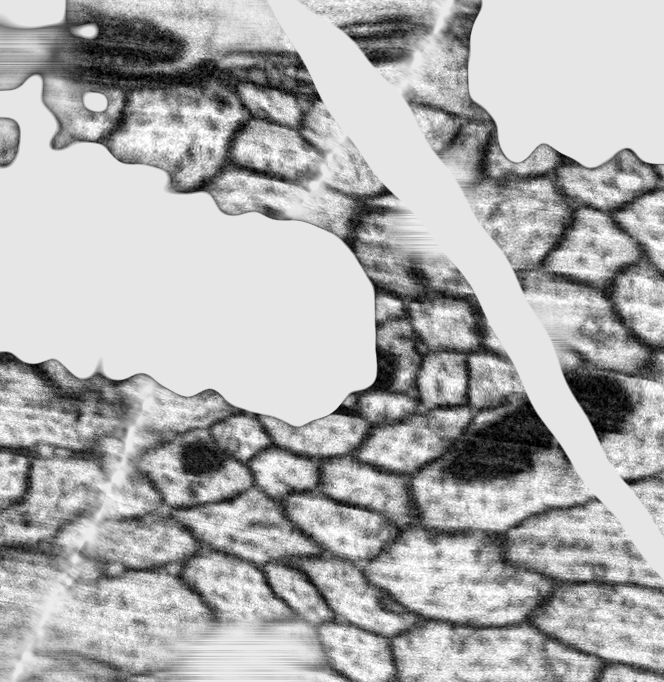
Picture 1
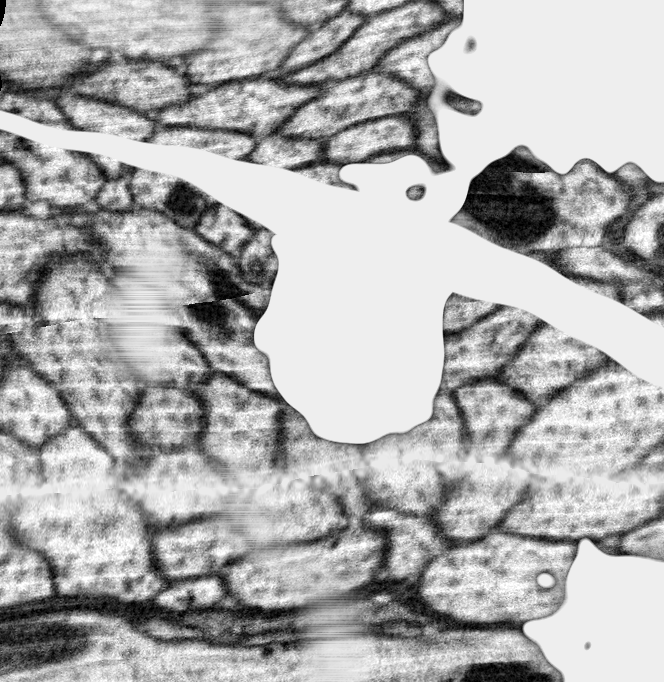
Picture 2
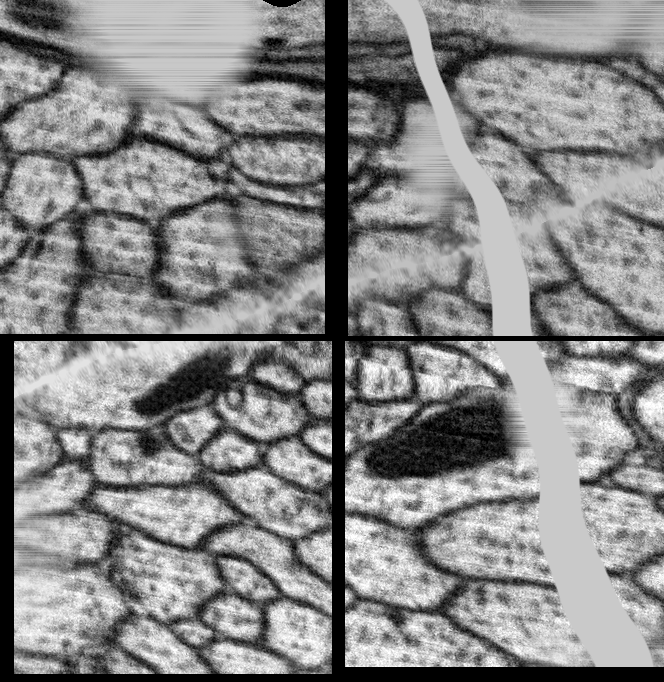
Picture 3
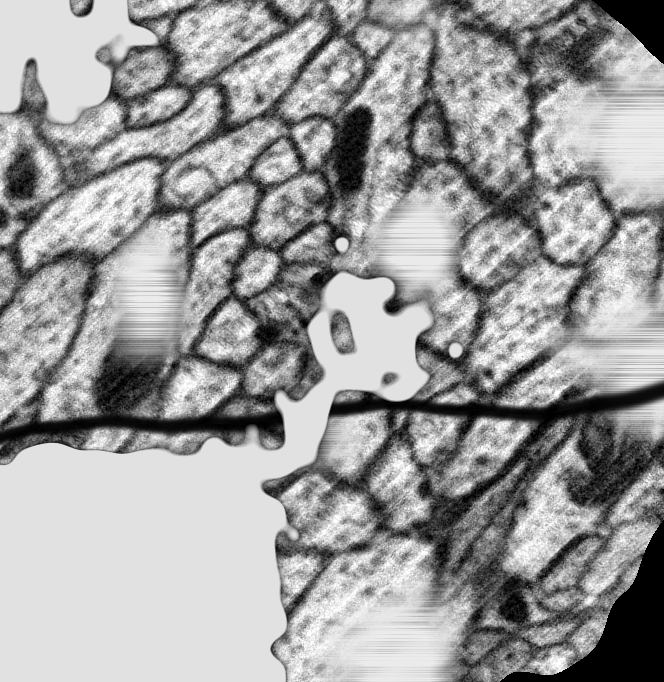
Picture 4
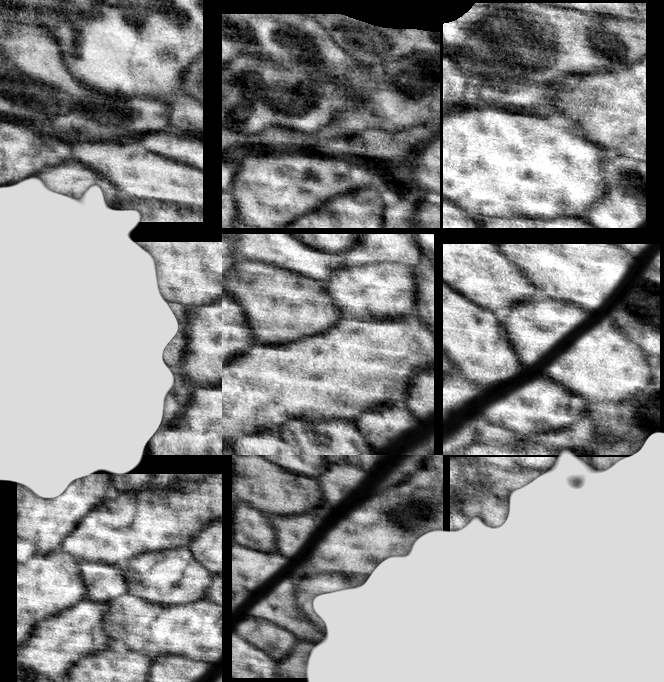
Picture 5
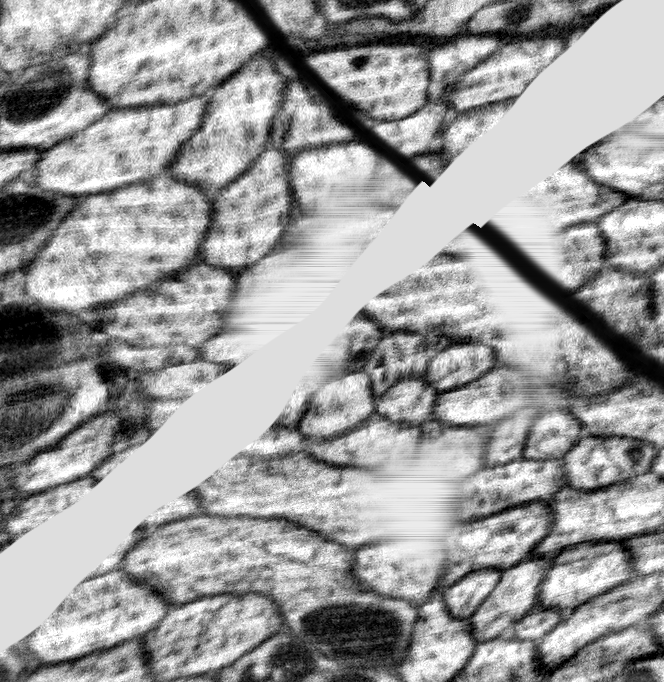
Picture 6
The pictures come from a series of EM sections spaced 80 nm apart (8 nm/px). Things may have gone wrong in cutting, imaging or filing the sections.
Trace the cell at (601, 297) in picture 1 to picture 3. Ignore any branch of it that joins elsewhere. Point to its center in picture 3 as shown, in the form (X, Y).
(450, 326)

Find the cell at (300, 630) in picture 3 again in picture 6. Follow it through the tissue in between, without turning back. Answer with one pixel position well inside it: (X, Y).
(438, 649)

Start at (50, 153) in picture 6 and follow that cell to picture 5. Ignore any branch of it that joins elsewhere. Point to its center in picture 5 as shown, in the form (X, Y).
(600, 275)

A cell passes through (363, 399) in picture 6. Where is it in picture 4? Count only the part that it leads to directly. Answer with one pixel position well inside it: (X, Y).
(230, 337)

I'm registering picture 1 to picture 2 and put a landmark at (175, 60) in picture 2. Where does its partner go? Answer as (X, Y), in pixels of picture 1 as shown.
(159, 579)

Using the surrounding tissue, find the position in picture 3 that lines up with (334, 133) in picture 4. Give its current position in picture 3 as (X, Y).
(164, 418)

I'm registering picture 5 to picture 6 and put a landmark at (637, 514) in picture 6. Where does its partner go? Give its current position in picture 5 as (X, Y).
(131, 637)

